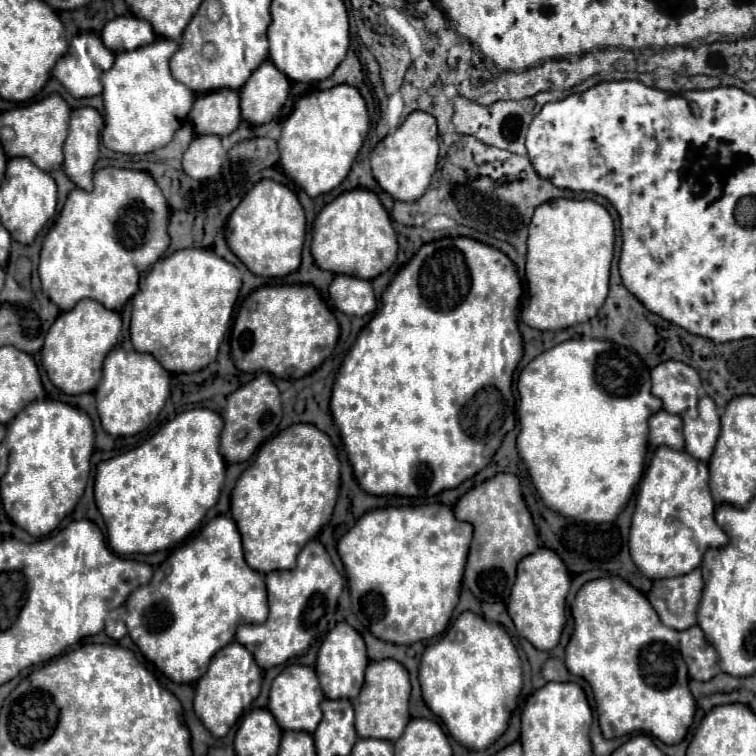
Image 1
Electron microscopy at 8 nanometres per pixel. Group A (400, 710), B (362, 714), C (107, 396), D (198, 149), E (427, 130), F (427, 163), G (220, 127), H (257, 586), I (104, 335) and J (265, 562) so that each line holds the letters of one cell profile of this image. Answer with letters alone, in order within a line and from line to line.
A B
C
D
E F
G
H
I
J

